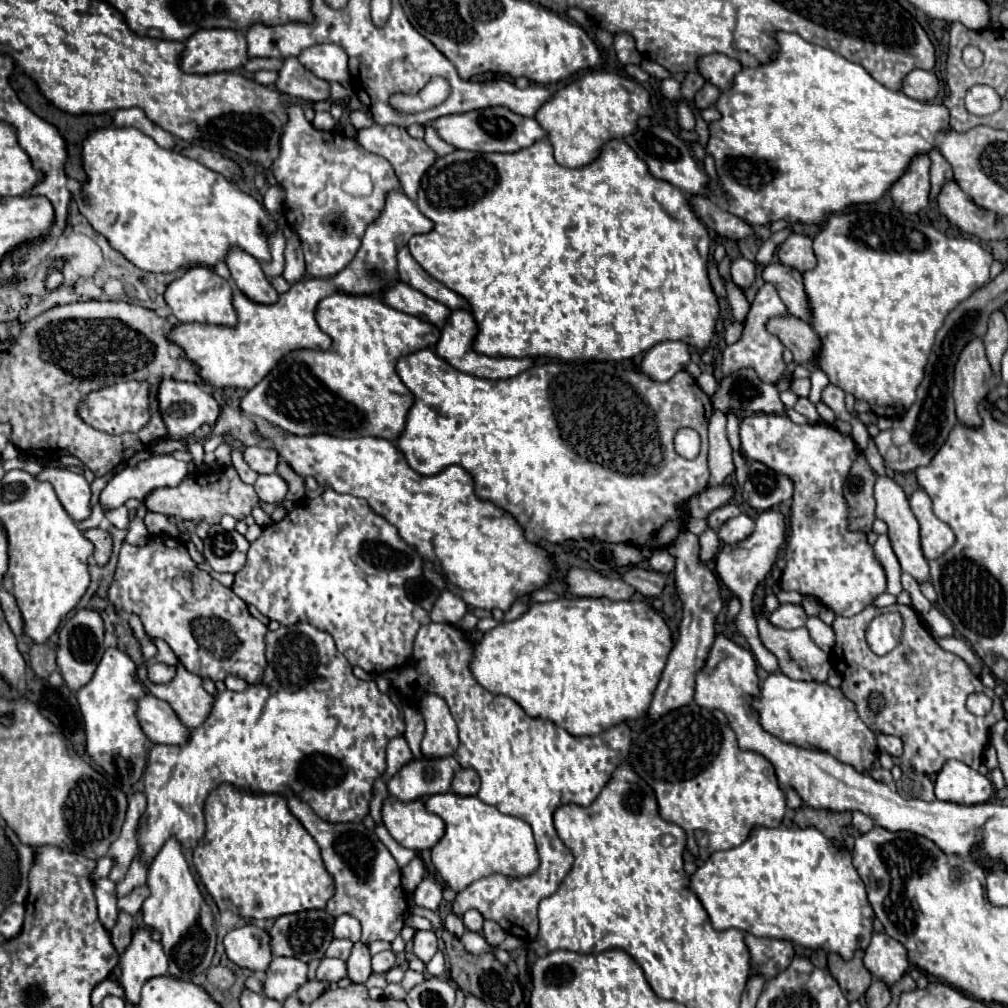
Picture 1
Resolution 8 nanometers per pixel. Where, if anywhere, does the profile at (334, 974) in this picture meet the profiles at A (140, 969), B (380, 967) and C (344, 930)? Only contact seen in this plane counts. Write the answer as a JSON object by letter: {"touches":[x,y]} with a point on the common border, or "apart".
{"A":"apart","B":"apart","C":"apart"}

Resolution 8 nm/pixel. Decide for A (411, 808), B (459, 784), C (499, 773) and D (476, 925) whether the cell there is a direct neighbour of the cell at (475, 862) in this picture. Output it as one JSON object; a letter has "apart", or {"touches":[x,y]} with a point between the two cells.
{"A":{"touches":[436,815]},"B":{"touches":[462,795]},"C":{"touches":[534,841]},"D":"apart"}

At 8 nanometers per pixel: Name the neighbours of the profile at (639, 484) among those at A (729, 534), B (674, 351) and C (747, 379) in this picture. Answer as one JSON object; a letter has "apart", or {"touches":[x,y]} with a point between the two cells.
{"A":"apart","B":{"touches":[656,380]},"C":{"touches":[711,402]}}

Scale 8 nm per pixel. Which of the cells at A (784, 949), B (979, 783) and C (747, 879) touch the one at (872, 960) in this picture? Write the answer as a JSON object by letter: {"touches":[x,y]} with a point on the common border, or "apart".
{"A":"apart","B":"apart","C":{"touches":[869,941]}}

